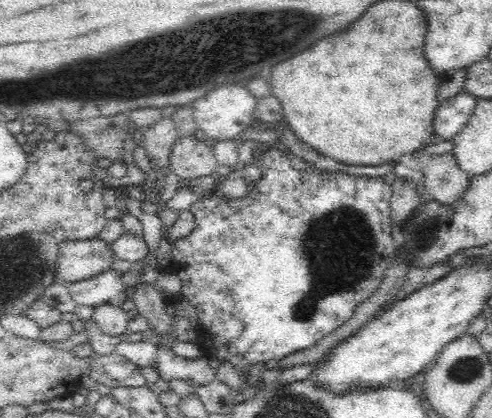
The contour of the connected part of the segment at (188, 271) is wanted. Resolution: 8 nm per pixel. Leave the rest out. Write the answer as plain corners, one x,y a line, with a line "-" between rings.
254,142
253,164
260,169
262,177
256,181
256,186
252,192
234,201
221,196
214,196
211,199
203,199
194,203
189,211
194,216
196,227
192,233
178,239
172,245
174,265
171,269
182,280
180,293
196,308
198,318
200,318
196,343
201,347
203,355
210,359
226,361
236,371
242,371
246,365
272,364
291,353
312,347
319,339
332,333
332,331
336,331
343,322
352,318
355,308
378,289
385,271
390,267
395,252
398,250
391,237
393,225
390,219
389,203
392,197
392,187
388,186
383,178
376,177
373,179
369,176
352,176
339,172
328,173
318,169
315,171
305,171
305,169
296,171
284,152
274,147
262,151
261,146
262,143

